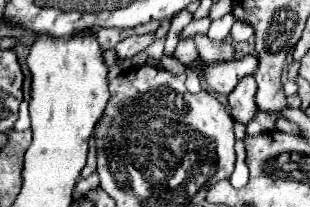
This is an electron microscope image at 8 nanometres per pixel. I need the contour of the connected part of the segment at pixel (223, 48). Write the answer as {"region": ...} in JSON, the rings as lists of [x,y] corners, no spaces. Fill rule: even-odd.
{"region":[[[196,34],[196,36],[192,36],[192,40],[196,42],[198,54],[200,54],[200,58],[204,62],[226,62],[226,60],[232,60],[234,48],[226,40],[224,42],[214,42],[204,34]]]}

